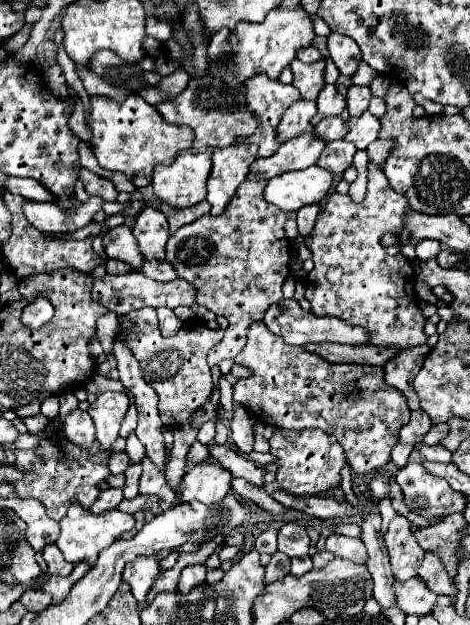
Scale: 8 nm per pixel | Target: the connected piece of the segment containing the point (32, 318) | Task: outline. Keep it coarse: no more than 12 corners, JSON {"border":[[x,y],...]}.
{"border":[[38,297],[22,313],[22,323],[40,329],[54,315],[48,299]]}

